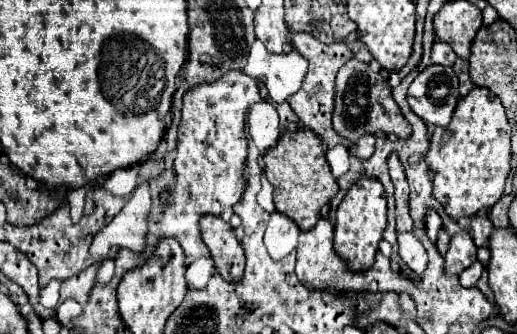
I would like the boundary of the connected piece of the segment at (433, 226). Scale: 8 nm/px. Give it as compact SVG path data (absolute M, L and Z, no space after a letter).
M430 211L428 217L426 217L426 231L428 231L428 237L430 237L432 241L436 241L436 233L438 233L438 229L440 229L440 225L442 225L440 215L438 215L436 211Z

